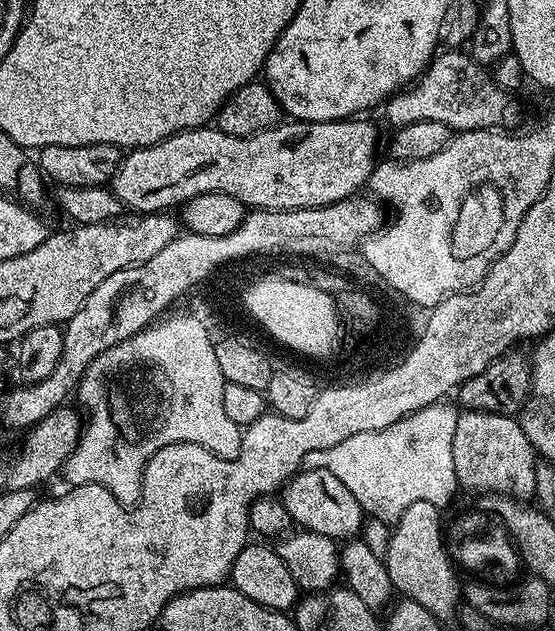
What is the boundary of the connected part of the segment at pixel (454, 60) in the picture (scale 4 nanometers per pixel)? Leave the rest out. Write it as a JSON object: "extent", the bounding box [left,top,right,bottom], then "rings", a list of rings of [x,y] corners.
{"extent":[381,50,523,133],"rings":[[[443,50],[423,69],[421,75],[410,86],[388,96],[381,105],[381,113],[396,129],[415,122],[443,122],[456,133],[472,132],[489,128],[492,130],[511,130],[522,118],[523,112],[510,91],[503,89],[494,75],[484,65],[478,64],[470,54],[463,50]]]}

